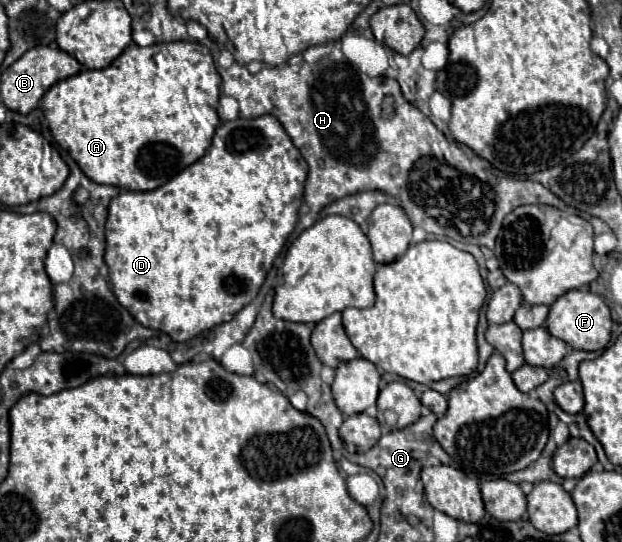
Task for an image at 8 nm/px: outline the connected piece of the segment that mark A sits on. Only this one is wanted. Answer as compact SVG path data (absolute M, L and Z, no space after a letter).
M171 41L169 45L157 43L157 45L151 45L151 47L139 47L139 45L131 43L109 67L105 67L105 69L83 69L77 75L55 83L55 87L51 87L43 95L41 109L45 113L45 119L49 121L49 129L51 129L53 139L79 163L81 171L91 181L103 183L103 185L115 185L115 187L123 187L123 189L131 189L131 191L151 191L151 189L161 187L163 183L167 183L177 173L181 173L185 167L189 167L191 163L195 163L197 159L201 159L205 155L205 151L211 145L211 137L213 137L213 133L219 125L219 117L217 117L219 95L221 95L221 77L215 69L213 57L211 57L211 53L205 45L201 45L197 41Z

